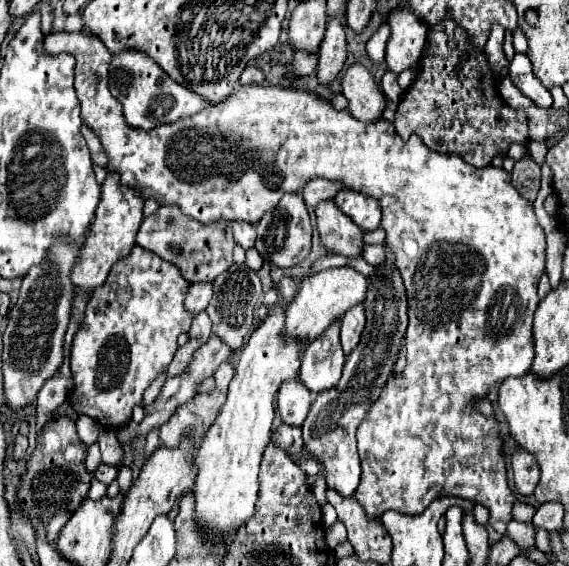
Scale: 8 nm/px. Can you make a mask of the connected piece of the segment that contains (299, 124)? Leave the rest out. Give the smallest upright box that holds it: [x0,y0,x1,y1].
[44,30,546,534]

